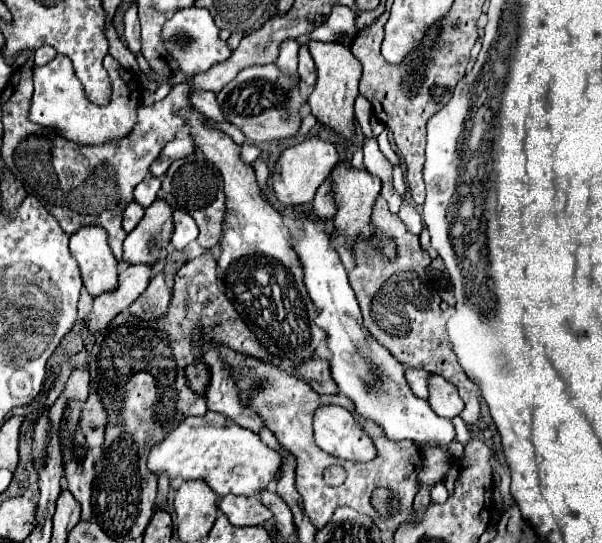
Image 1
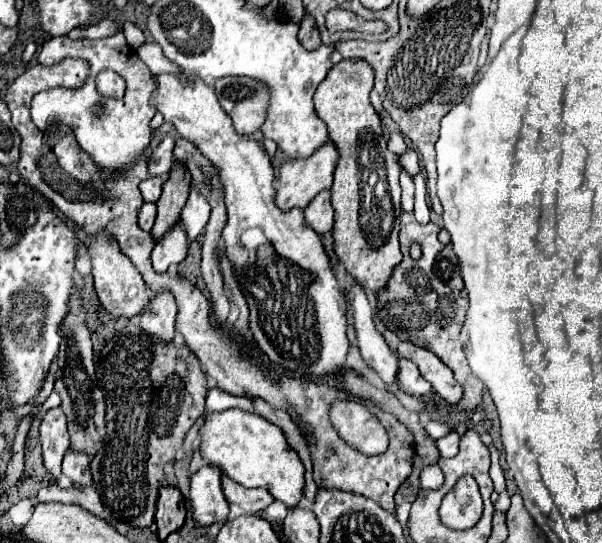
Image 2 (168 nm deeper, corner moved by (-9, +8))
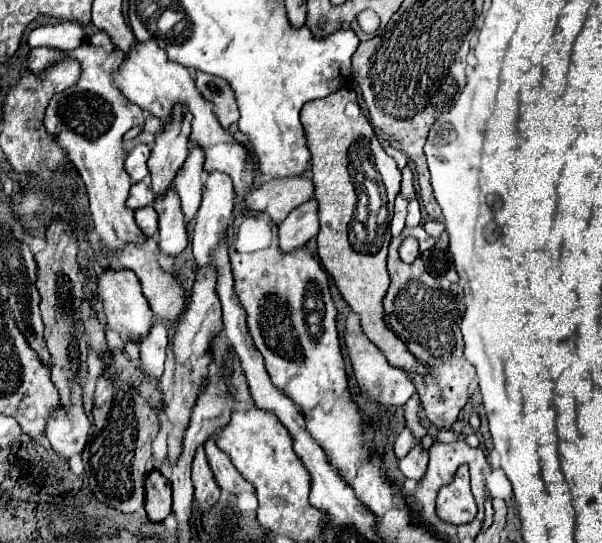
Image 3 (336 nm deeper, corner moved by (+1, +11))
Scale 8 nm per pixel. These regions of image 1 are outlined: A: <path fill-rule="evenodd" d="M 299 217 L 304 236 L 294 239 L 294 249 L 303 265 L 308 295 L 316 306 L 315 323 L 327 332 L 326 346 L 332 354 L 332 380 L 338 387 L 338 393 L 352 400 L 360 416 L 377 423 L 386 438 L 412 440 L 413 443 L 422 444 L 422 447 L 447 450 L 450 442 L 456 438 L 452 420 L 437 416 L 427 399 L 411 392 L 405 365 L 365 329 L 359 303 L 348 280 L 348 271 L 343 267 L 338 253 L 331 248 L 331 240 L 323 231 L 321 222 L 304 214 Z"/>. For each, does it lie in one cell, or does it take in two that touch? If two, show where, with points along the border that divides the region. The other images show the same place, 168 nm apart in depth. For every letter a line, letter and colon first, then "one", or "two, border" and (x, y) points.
A: one

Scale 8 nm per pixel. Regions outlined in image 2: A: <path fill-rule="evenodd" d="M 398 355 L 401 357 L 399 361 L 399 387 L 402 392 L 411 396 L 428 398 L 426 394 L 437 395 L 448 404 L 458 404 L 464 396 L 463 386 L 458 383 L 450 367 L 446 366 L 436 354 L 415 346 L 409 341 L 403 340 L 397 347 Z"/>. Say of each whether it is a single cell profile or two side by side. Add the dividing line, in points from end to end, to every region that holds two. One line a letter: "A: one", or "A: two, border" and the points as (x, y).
A: two, border (401, 358), (408, 358), (415, 364), (433, 391)

